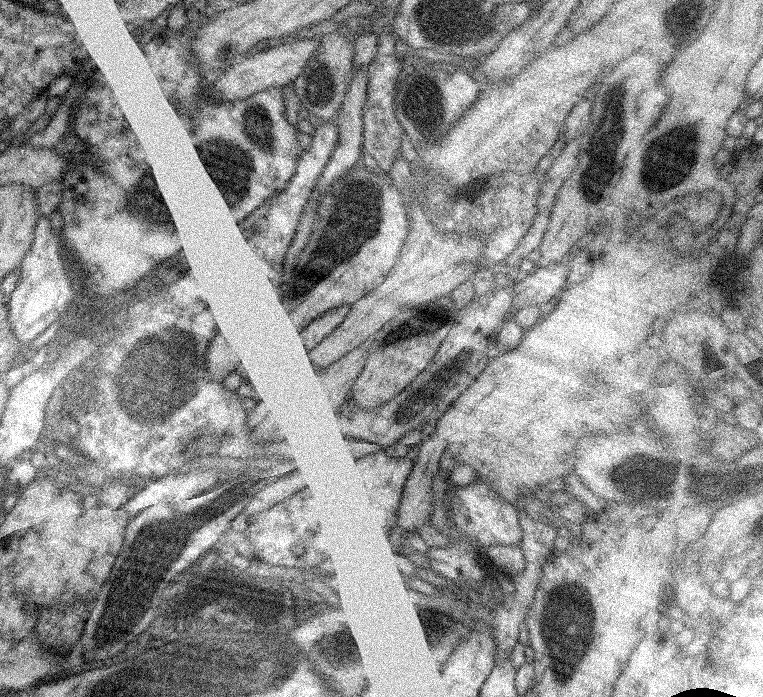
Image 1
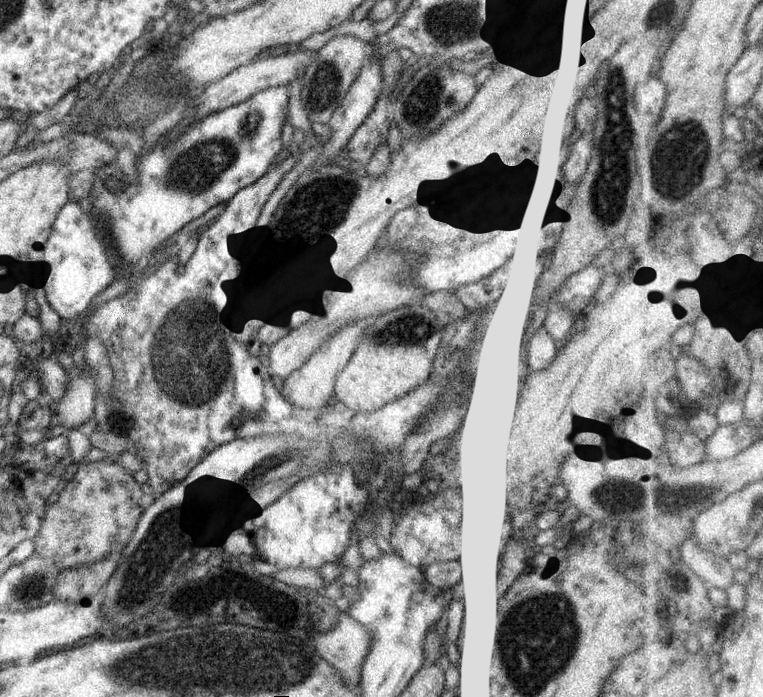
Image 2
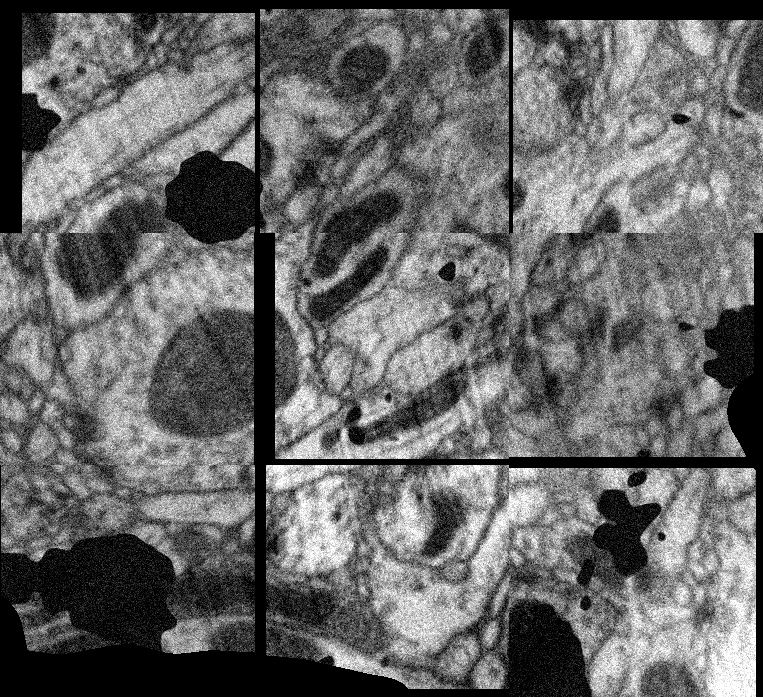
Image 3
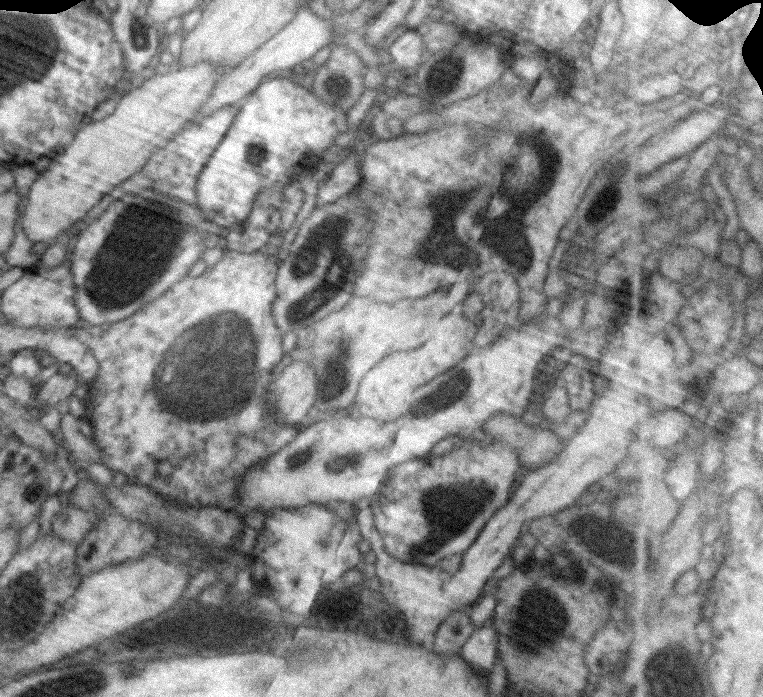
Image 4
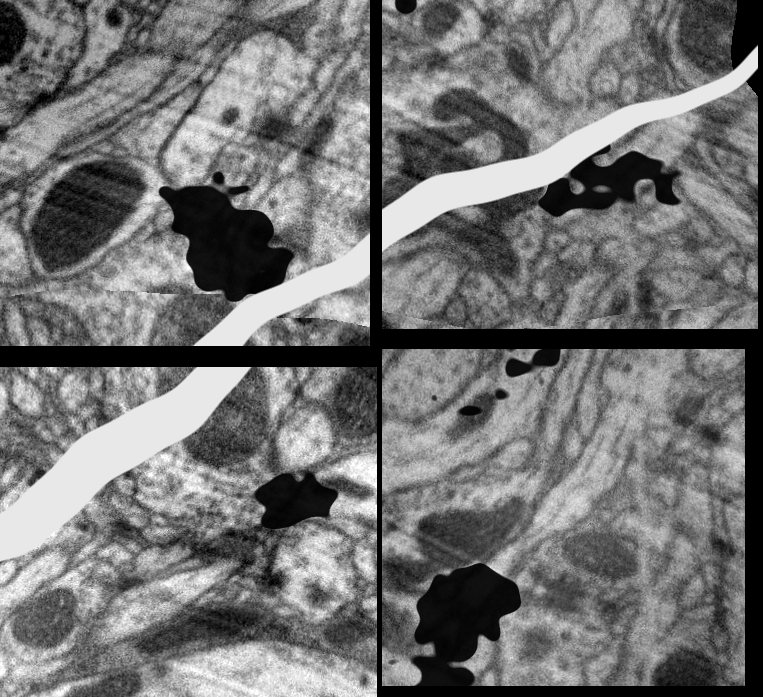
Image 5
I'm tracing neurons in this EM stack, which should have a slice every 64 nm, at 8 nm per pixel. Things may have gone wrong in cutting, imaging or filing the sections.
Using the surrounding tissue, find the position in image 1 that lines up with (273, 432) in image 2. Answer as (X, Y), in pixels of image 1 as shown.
(237, 456)

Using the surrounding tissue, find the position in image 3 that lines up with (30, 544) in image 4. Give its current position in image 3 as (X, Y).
(53, 541)

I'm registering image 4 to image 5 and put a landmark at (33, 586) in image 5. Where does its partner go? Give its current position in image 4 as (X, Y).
(0, 565)

